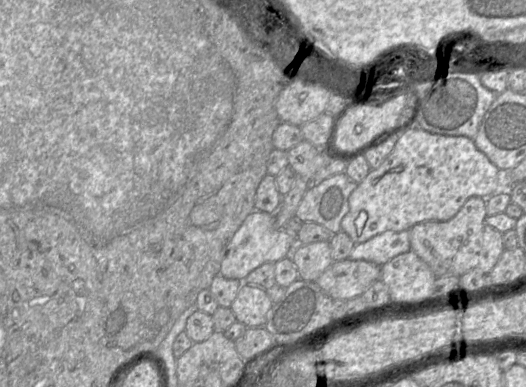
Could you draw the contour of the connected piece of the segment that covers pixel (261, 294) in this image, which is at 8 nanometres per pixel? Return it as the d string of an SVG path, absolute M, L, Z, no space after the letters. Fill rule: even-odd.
M243 282L230 309L238 322L247 328L257 328L265 326L272 305L266 289Z

